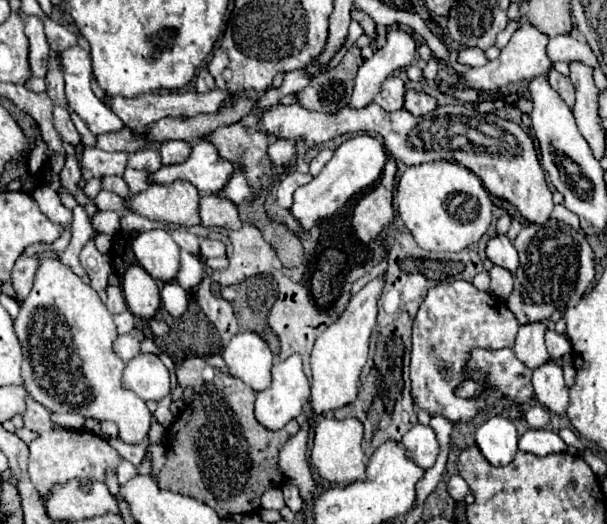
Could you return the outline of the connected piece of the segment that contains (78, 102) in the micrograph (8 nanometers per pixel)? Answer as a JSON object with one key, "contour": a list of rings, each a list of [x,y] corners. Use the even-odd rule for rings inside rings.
{"contour":[[[72,46],[62,52],[62,64],[68,104],[86,122],[90,132],[94,136],[100,136],[112,130],[120,130],[124,126],[122,120],[108,106],[104,106],[104,102],[100,102],[90,88],[90,54],[80,46]]]}

